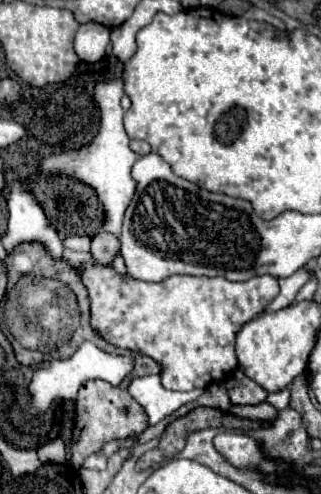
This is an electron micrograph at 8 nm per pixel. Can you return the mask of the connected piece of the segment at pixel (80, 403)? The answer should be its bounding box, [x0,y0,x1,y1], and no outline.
[71,343,161,469]

